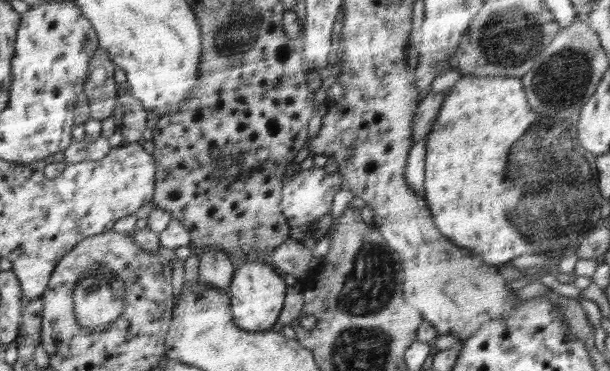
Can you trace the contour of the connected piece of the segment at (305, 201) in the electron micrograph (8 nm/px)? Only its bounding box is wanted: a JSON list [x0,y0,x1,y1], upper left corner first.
[280,168,342,227]

